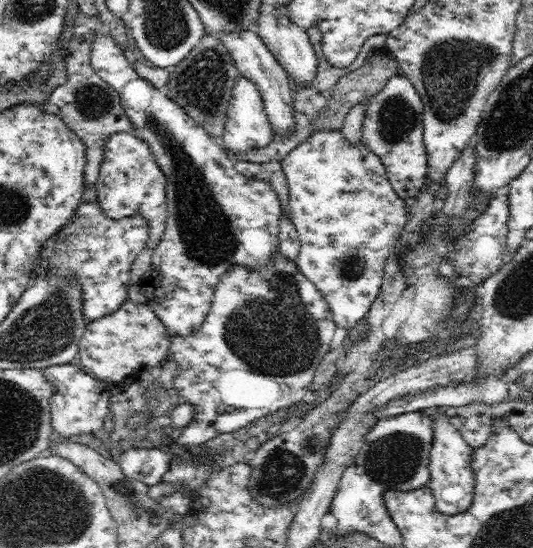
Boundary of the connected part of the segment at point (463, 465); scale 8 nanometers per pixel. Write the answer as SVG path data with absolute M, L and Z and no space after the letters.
M439 411L434 417L432 450L430 451L429 489L434 496L437 510L445 515L455 515L467 511L475 497L475 474L472 468L474 448L461 433L449 422L445 412Z

